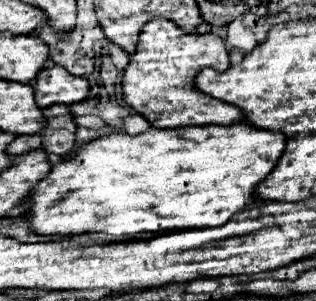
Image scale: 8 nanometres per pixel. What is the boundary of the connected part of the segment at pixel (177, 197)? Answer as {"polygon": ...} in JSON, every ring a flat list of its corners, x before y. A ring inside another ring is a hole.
{"polygon":[[245,122,241,124,231,124,231,126,189,126,189,128,175,128,175,130,163,130,163,128,149,128,143,134,129,136,125,132,112,133,103,138,97,138,83,146,77,156,65,160,63,164,57,164,51,168,49,176,37,184,37,188,31,192,31,206,27,210,31,226,37,234,51,234,51,236,67,236,67,234,85,234,85,232,103,232,111,236,125,236,125,234,139,234,139,232,161,232,161,230,187,230,187,228,217,228,229,222,235,214,251,210,261,204,255,196,255,188,259,182,267,178,267,174,275,168,279,162,287,138,279,132,263,130,257,126,249,126]]}

